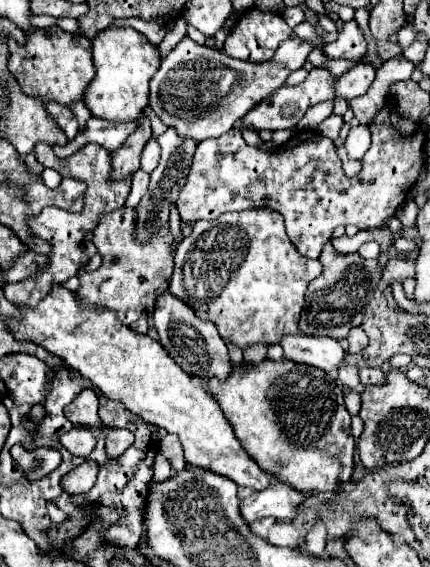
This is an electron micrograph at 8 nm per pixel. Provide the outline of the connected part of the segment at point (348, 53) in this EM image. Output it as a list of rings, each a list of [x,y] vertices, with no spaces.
[[[348,21],[338,29],[338,39],[334,43],[324,45],[322,53],[328,59],[350,59],[350,61],[362,61],[366,51],[366,41],[362,31],[358,29],[356,21]]]

